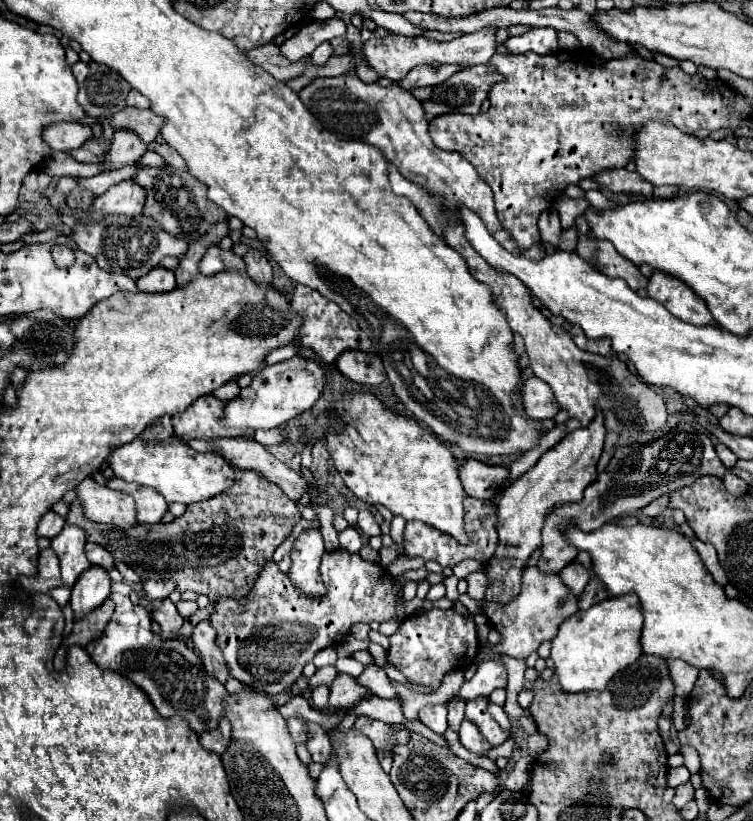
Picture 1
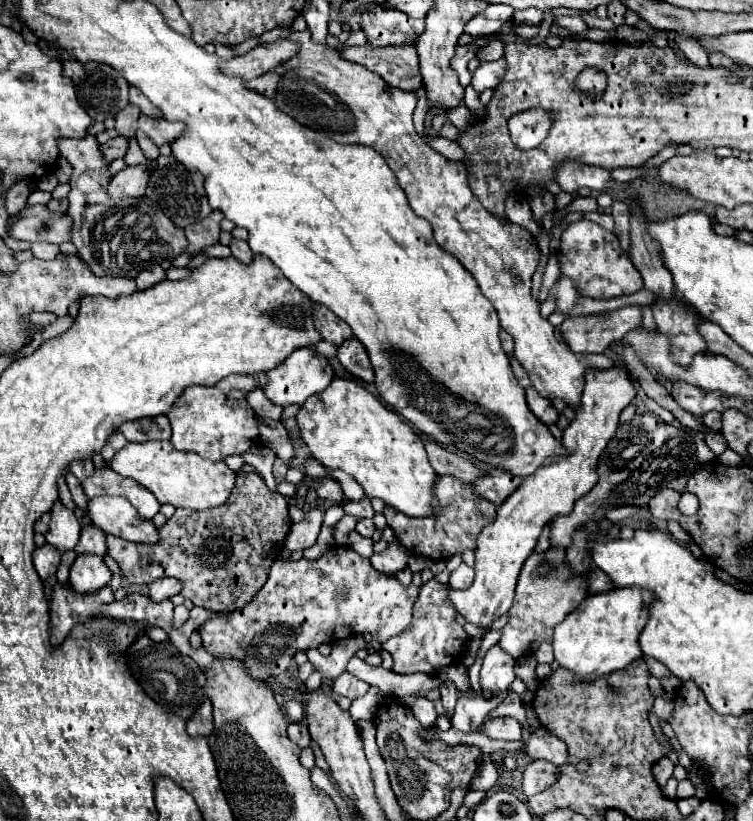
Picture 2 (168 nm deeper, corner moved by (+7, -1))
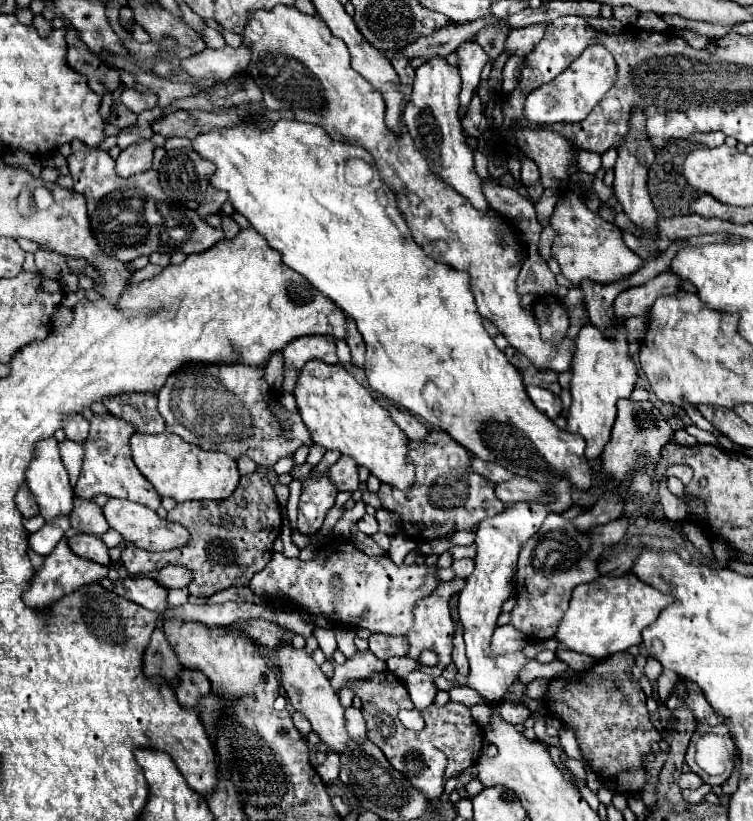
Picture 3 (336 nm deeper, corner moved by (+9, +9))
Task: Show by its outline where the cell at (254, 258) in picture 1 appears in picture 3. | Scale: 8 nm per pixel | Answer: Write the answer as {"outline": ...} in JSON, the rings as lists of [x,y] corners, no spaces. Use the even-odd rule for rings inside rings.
{"outline":[[[222,215],[222,231],[224,231],[226,239],[234,239],[234,237],[238,235],[240,227],[238,227],[238,223],[236,223],[232,217],[224,217],[224,215]]]}

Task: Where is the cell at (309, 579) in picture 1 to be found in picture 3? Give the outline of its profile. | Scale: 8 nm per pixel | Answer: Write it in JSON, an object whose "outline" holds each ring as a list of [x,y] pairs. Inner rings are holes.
{"outline":[[[308,463],[298,465],[290,471],[292,477],[298,477],[302,481],[302,495],[300,495],[300,507],[298,507],[298,533],[302,535],[316,533],[322,527],[324,517],[328,509],[334,505],[334,499],[338,493],[326,477],[312,481],[308,477],[310,471],[312,467]]]}

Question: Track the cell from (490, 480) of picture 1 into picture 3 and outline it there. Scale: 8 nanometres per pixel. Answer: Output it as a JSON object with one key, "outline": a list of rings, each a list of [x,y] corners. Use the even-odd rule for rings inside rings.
{"outline":[[[514,475],[510,481],[498,483],[494,491],[496,491],[496,497],[506,505],[522,499],[550,499],[550,495],[546,495],[546,491],[534,479],[520,477],[520,475]]]}

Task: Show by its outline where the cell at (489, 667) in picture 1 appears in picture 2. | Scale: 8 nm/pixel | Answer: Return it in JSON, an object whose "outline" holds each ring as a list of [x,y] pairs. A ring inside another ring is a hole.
{"outline":[[[494,645],[486,651],[482,673],[480,673],[480,685],[482,689],[488,689],[492,693],[504,691],[514,681],[514,657],[508,657],[500,645]]]}

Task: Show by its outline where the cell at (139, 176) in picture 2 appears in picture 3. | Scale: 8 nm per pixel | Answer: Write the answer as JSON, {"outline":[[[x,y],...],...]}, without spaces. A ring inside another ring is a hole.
{"outline":[[[142,141],[126,147],[116,159],[116,173],[120,177],[132,177],[136,173],[148,171],[152,167],[154,147],[156,145],[152,141]]]}

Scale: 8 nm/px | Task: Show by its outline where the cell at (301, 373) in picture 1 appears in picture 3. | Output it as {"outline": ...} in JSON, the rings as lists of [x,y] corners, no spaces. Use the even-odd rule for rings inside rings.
{"outline":[[[312,335],[312,337],[298,337],[282,351],[284,353],[284,367],[302,371],[310,359],[320,359],[324,363],[338,363],[334,337],[330,335]]]}

